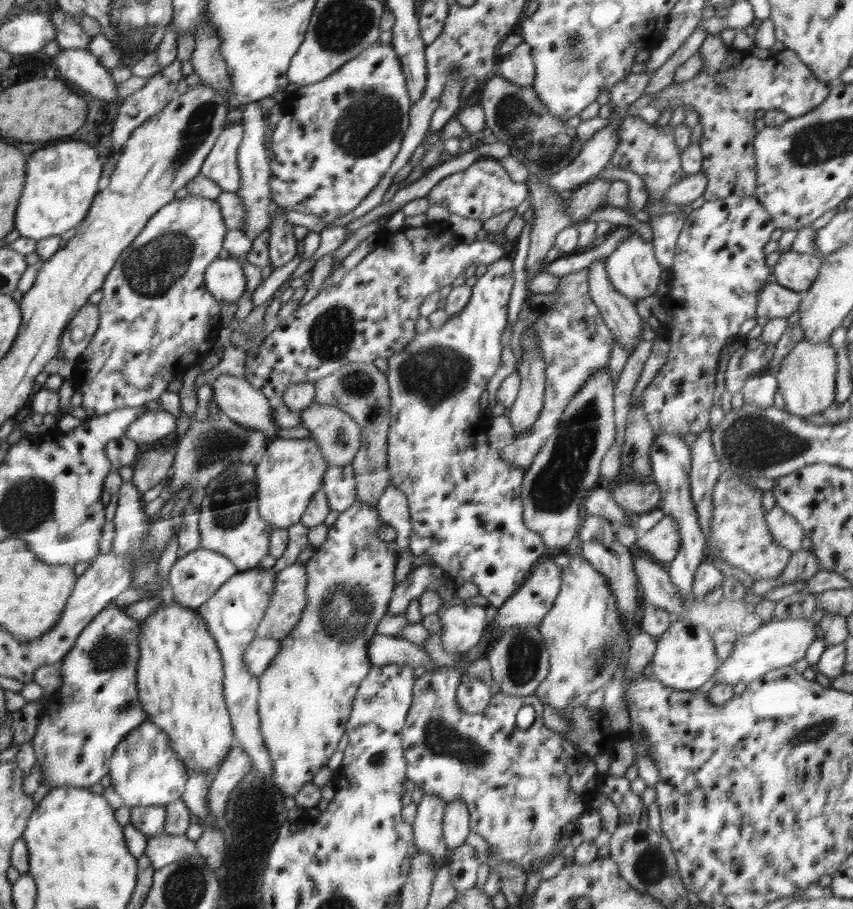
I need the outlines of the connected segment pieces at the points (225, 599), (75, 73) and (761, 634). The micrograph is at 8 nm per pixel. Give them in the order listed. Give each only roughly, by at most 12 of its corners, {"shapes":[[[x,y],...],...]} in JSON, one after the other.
{"shapes":[[[272,568],[238,571],[196,610],[223,662],[237,744],[273,778],[258,676],[244,666],[272,597]],[[62,49],[54,59],[68,80],[112,101],[118,84],[89,50]],[[812,618],[774,619],[736,641],[713,674],[749,684],[806,656]]]}

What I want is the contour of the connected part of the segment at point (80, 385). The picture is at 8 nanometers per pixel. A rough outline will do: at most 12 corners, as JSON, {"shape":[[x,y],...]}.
{"shape":[[215,199],[156,211],[101,288],[68,381],[145,406],[224,327]]}

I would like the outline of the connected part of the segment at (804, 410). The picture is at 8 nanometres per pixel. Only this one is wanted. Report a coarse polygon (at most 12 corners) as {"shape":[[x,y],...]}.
{"shape":[[800,340],[775,372],[785,412],[836,403],[836,350]]}

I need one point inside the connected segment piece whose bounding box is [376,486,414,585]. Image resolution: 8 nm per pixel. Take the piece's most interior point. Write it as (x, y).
(392, 506)

